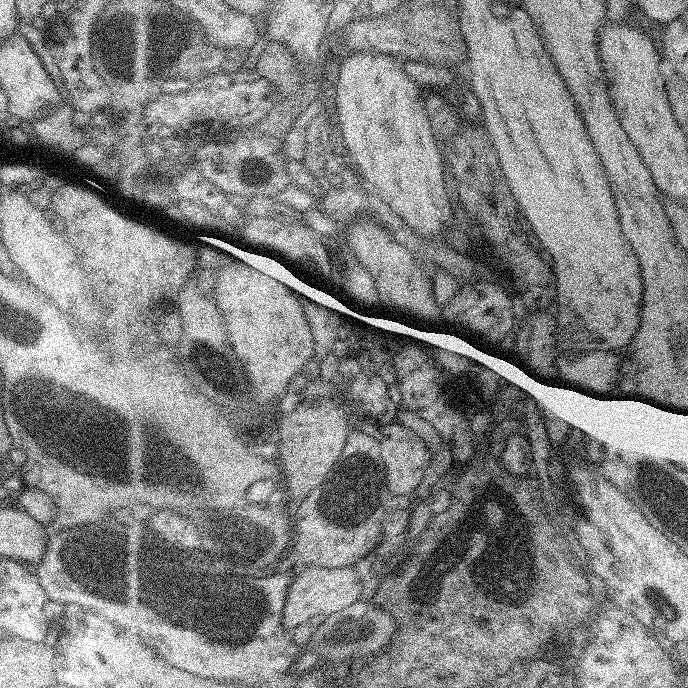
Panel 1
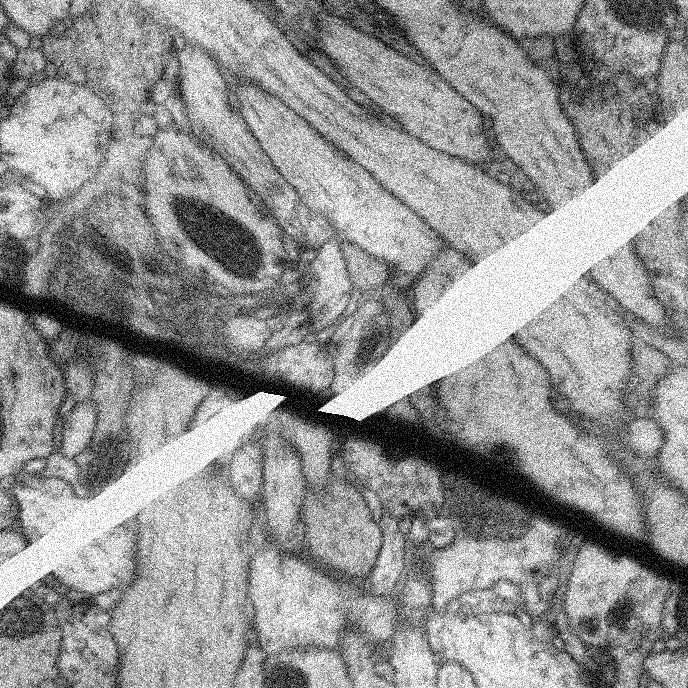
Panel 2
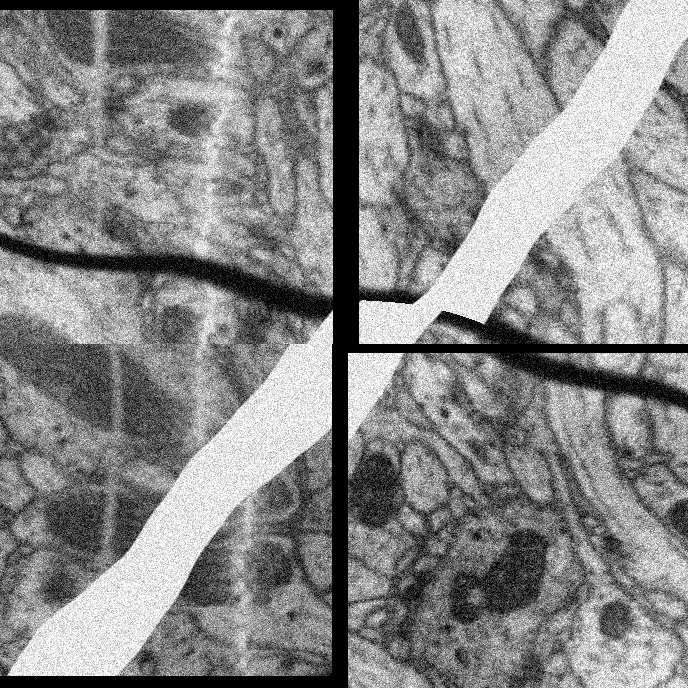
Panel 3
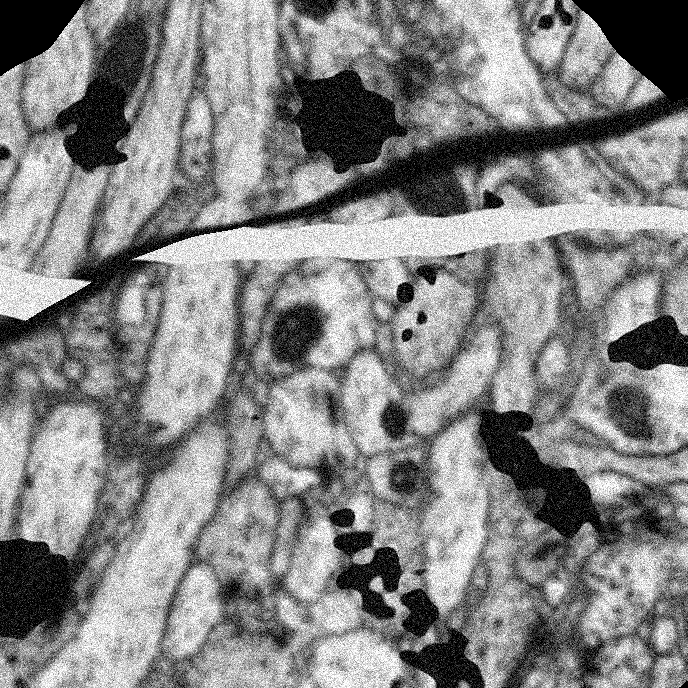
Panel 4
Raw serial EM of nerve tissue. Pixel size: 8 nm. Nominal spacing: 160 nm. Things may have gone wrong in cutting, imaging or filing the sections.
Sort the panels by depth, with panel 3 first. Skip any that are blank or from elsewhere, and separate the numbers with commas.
3, 1, 4, 2

